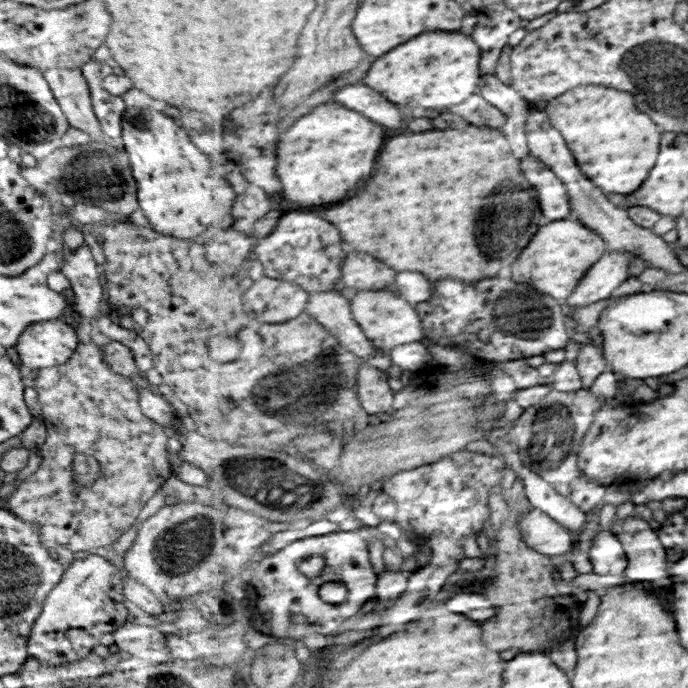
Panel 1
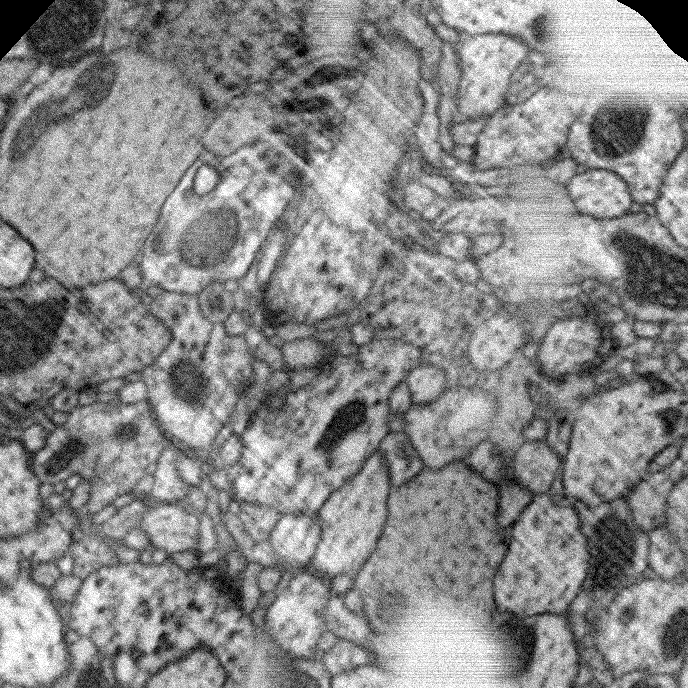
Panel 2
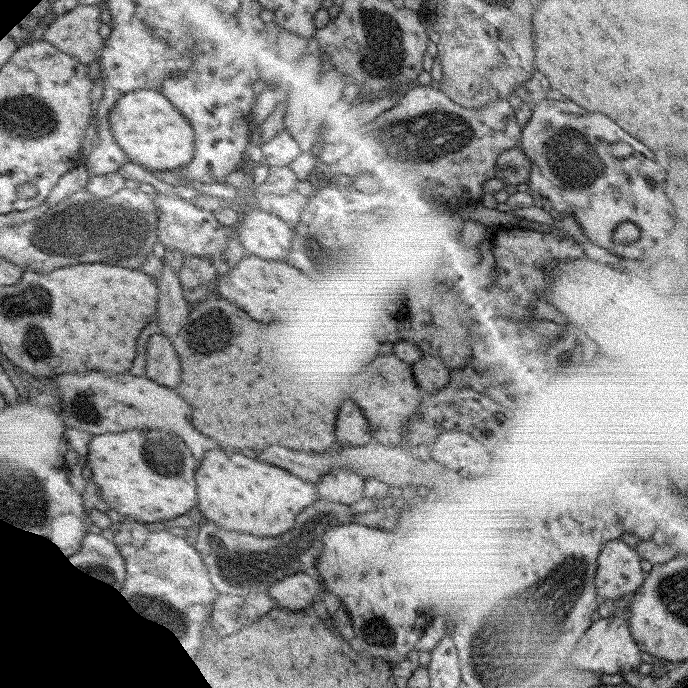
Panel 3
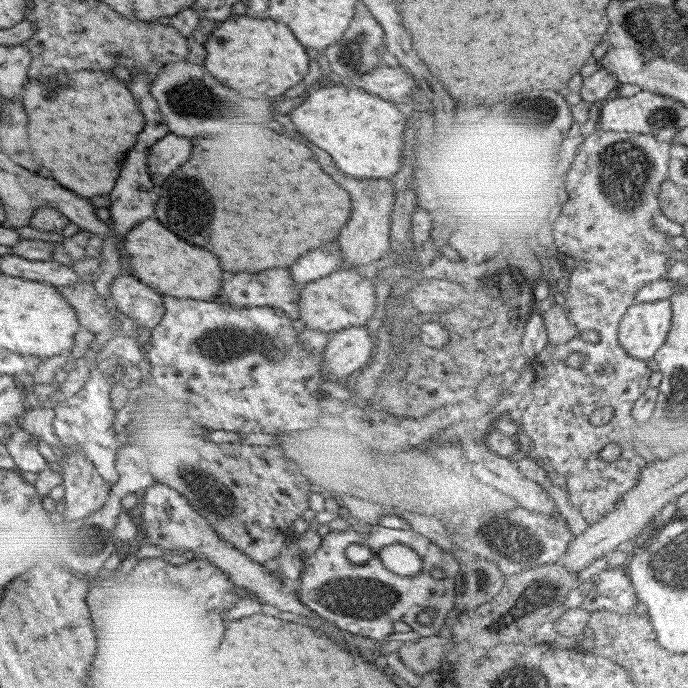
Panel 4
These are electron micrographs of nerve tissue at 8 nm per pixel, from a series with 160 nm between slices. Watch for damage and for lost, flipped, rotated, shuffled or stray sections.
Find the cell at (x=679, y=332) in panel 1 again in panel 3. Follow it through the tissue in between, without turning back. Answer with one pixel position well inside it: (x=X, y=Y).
(x=152, y=132)

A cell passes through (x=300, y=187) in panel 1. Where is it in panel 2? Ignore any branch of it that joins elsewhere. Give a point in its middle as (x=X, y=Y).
(x=541, y=571)

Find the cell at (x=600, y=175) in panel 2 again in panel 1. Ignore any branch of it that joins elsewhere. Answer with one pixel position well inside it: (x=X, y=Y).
(x=42, y=345)

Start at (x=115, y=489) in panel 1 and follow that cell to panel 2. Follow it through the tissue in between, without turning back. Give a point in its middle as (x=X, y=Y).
(x=635, y=254)

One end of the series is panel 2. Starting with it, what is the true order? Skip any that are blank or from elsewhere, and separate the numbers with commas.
2, 3, 4, 1

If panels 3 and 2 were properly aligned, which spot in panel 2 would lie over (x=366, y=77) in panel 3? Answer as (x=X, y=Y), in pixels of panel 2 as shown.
(x=130, y=453)

